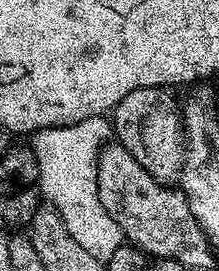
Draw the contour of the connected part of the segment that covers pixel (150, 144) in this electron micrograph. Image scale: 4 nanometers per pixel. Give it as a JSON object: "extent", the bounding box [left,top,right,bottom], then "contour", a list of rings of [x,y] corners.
{"extent":[110,88,186,185],"contour":[[[167,88],[134,90],[134,94],[126,94],[126,98],[122,98],[122,102],[118,102],[118,106],[112,109],[110,113],[112,128],[116,131],[115,139],[123,148],[130,150],[130,154],[134,154],[135,160],[138,161],[138,166],[142,166],[142,170],[146,170],[146,174],[153,176],[158,183],[167,185],[179,181],[180,171],[184,169],[186,155],[182,108],[178,100],[176,104],[176,100],[172,95],[173,93]]]}

